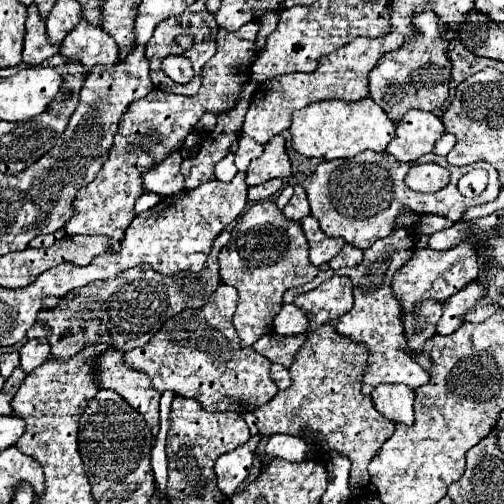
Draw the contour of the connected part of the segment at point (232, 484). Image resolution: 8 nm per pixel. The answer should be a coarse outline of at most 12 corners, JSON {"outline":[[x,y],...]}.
{"outline":[[260,437],[216,459],[218,487],[232,497],[246,479]]}

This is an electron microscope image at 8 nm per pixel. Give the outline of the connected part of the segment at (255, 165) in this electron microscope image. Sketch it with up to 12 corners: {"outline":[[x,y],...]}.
{"outline":[[274,135],[250,161],[246,183],[286,179],[292,163],[286,139]]}

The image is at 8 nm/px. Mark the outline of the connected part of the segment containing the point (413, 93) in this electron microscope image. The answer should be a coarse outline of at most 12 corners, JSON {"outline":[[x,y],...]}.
{"outline":[[430,5],[370,71],[394,123],[448,99],[450,41]]}

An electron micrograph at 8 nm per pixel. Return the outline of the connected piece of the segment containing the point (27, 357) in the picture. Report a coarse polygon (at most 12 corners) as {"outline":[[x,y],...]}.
{"outline":[[30,339],[20,349],[20,367],[30,373],[50,355],[50,343]]}

